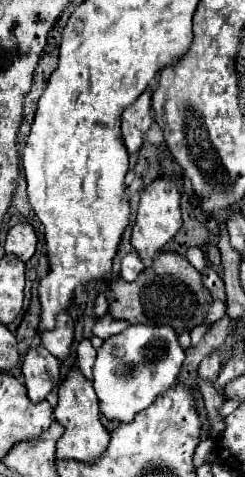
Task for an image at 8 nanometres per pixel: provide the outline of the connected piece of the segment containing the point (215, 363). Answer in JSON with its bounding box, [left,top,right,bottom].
[197,357,223,381]

